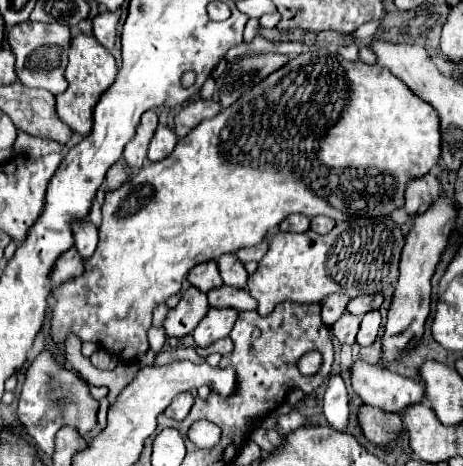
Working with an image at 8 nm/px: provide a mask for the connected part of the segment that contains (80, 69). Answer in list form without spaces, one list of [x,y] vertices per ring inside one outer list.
[[[77,35],[71,41],[69,49],[69,63],[65,69],[65,79],[69,87],[57,95],[57,115],[59,119],[69,125],[79,135],[89,135],[93,127],[93,109],[105,89],[115,81],[117,63],[113,55],[93,37],[93,35]]]

